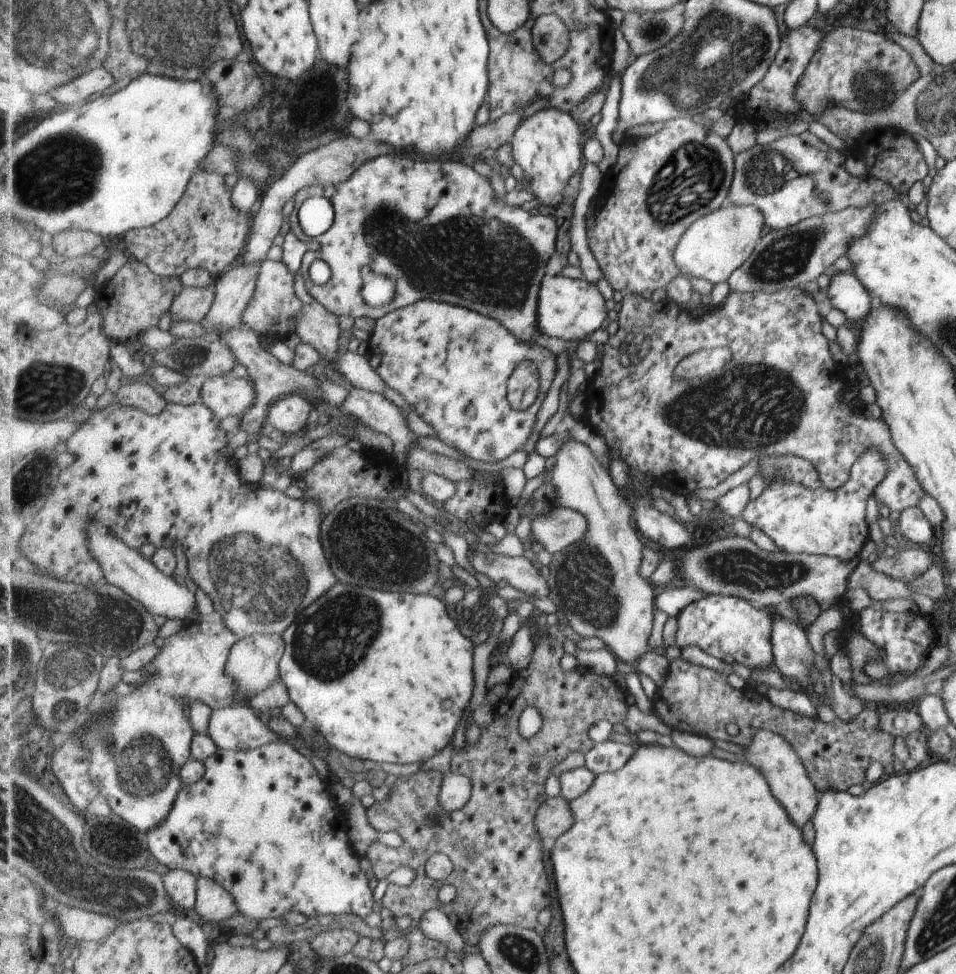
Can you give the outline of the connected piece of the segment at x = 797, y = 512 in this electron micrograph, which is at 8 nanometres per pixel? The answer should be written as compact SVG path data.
M865 450L852 467L849 481L837 490L807 489L787 480L777 480L764 486L753 501L745 504L739 519L761 530L777 546L778 552L829 556L849 562L858 556L869 536L865 524L867 496L873 492L875 484L884 480L886 473L883 458L875 450Z

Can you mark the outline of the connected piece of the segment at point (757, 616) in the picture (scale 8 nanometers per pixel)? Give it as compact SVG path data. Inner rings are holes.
M706 595L691 602L677 614L674 644L678 649L688 645L696 646L720 661L724 656L730 656L733 662L749 670L771 668L771 632L773 621L776 620L773 616L774 610L769 605L756 607L733 596Z

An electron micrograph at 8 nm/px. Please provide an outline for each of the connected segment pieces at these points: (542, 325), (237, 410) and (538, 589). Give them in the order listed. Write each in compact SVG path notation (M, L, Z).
M547 274L541 284L539 308L537 308L537 326L547 337L557 337L564 341L589 339L593 332L603 328L608 322L607 306L601 290L595 283L586 279L575 279L562 274Z
M231 374L206 378L201 391L202 402L219 418L245 414L257 396L250 378L238 378Z
M473 553L469 559L472 567L484 573L495 583L505 580L516 590L531 598L549 597L547 578L524 556L503 556L503 554Z

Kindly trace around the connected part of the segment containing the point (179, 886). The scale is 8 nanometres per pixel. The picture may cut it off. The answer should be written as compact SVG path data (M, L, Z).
M169 869L163 878L175 908L179 912L194 912L199 878L192 872L183 869Z

